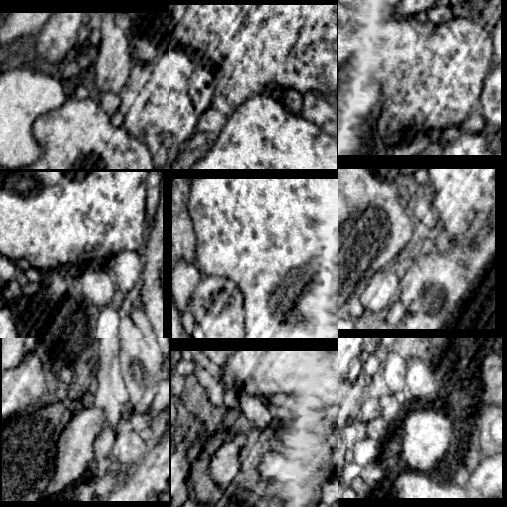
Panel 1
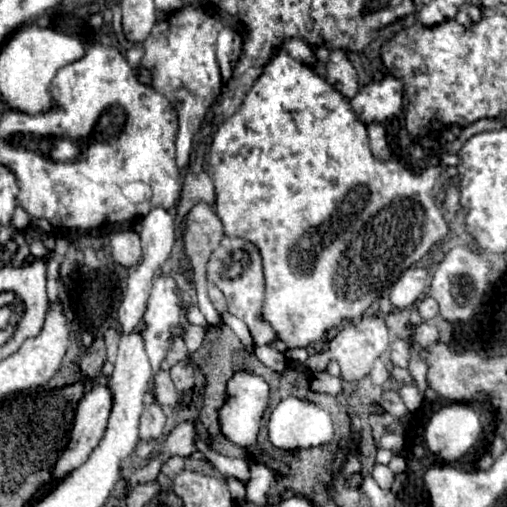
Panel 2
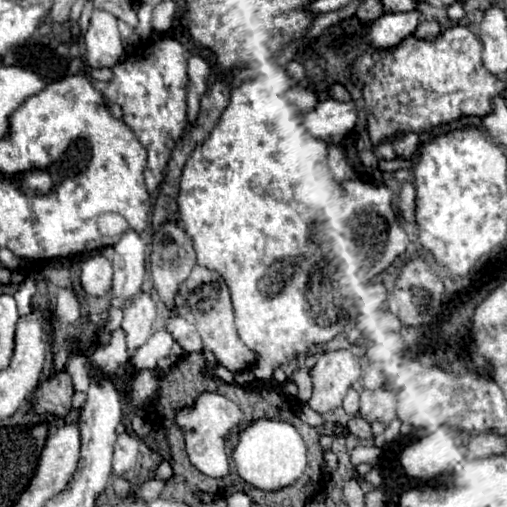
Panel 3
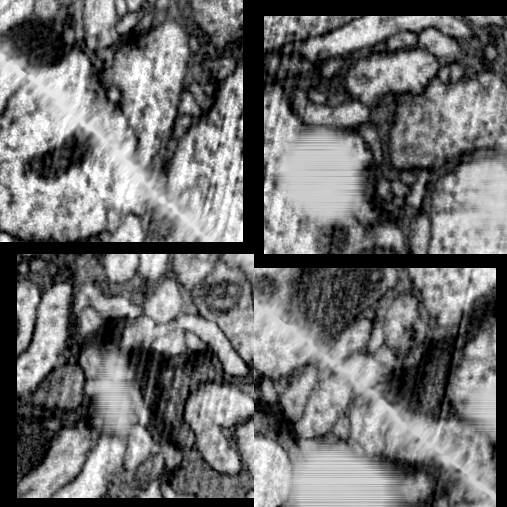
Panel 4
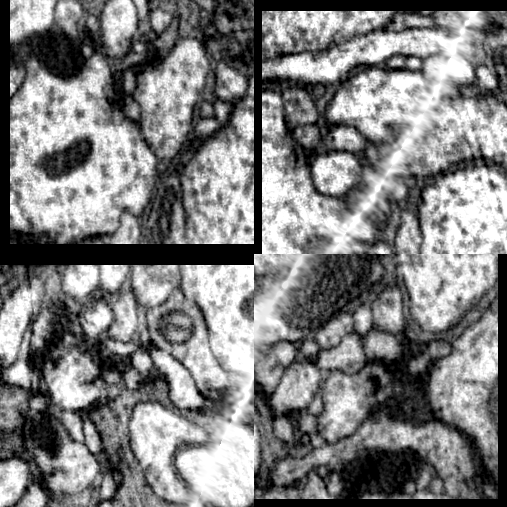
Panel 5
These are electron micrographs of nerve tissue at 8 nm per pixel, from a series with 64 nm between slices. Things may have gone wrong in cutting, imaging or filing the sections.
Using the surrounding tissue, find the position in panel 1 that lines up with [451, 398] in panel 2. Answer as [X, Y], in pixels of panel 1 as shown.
[424, 403]

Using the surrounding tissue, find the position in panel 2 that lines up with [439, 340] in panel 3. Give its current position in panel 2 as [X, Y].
[474, 327]

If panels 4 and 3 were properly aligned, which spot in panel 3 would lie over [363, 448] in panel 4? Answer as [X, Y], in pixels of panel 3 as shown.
[373, 419]

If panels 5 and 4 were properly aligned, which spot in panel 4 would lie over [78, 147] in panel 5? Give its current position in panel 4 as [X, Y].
[75, 143]

